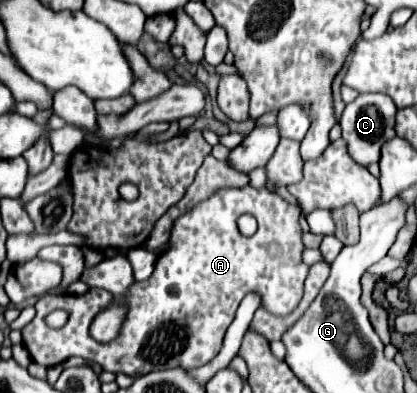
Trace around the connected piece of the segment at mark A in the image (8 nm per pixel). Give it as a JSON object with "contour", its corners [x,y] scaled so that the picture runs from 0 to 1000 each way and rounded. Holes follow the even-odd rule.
{"contour":[[[544,478],[525,483],[516,499],[477,519],[468,534],[439,545],[424,560],[424,575],[410,595],[410,631],[381,646],[367,702],[348,718],[314,723],[314,753],[305,753],[305,774],[314,774],[314,794],[305,794],[305,814],[295,814],[295,845],[266,865],[266,875],[233,875],[218,860],[213,830],[218,814],[264,774],[271,753],[264,743],[218,733],[213,743],[185,748],[103,748],[84,784],[89,804],[55,835],[55,875],[79,921],[122,936],[156,921],[170,906],[194,906],[204,916],[233,921],[257,947],[295,947],[309,957],[343,957],[367,941],[396,936],[477,936],[520,906],[535,875],[540,840],[564,809],[564,789],[592,743],[626,743],[626,774],[664,799],[693,799],[727,753],[727,718],[741,692],[741,677],[722,662],[727,616],[722,616],[722,575],[717,575],[717,534],[688,519],[669,494],[650,494],[635,478]],[[578,545],[616,550],[621,580],[607,601],[588,606],[568,585],[568,555]],[[127,789],[156,789],[165,799],[161,824],[146,835],[118,835],[108,824],[108,804]]]}

